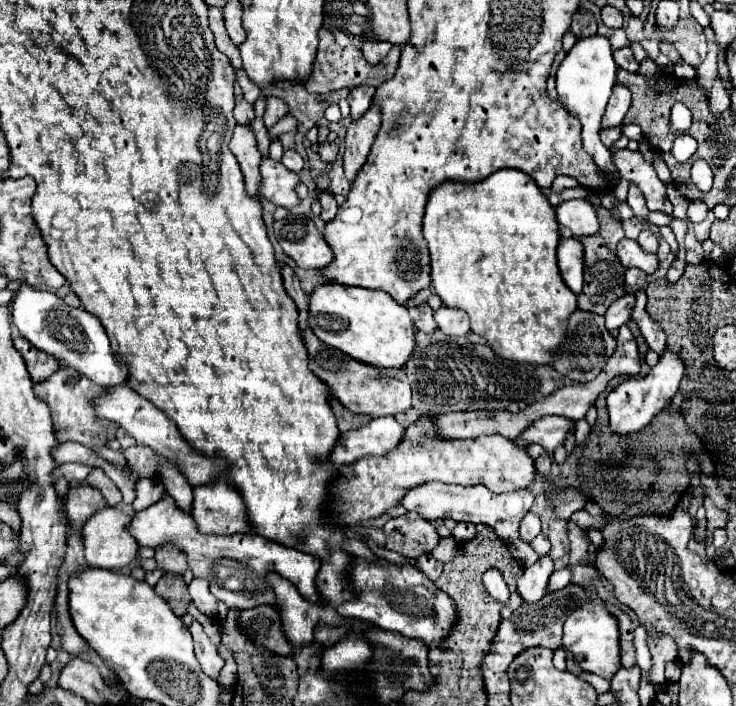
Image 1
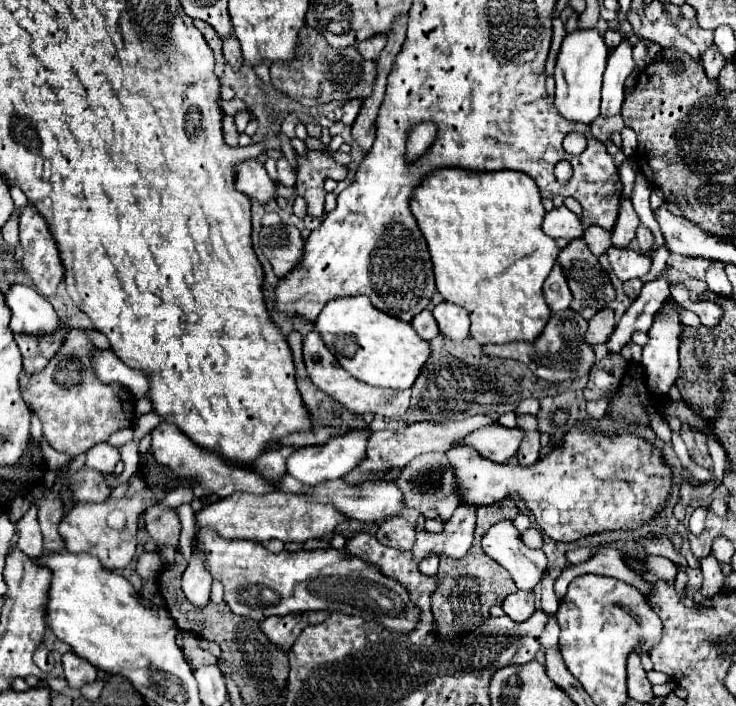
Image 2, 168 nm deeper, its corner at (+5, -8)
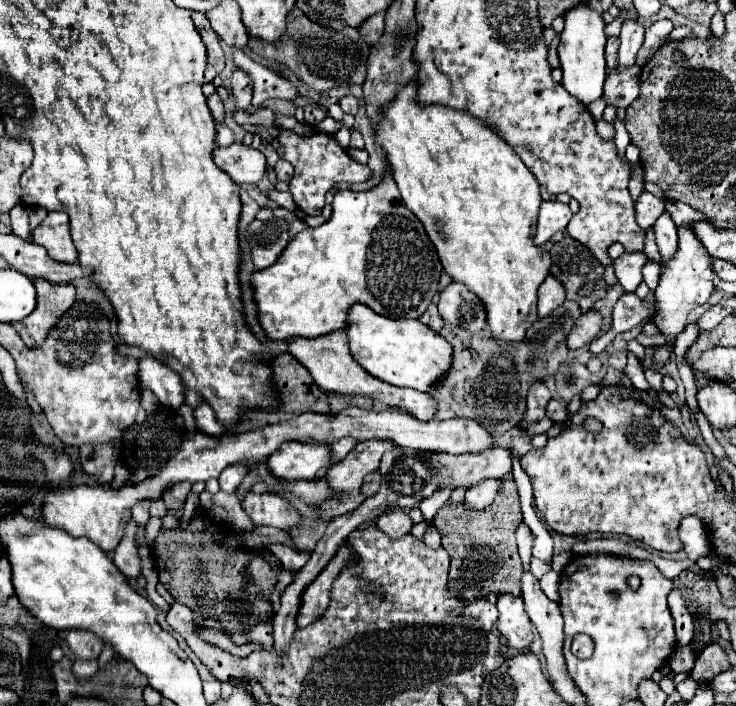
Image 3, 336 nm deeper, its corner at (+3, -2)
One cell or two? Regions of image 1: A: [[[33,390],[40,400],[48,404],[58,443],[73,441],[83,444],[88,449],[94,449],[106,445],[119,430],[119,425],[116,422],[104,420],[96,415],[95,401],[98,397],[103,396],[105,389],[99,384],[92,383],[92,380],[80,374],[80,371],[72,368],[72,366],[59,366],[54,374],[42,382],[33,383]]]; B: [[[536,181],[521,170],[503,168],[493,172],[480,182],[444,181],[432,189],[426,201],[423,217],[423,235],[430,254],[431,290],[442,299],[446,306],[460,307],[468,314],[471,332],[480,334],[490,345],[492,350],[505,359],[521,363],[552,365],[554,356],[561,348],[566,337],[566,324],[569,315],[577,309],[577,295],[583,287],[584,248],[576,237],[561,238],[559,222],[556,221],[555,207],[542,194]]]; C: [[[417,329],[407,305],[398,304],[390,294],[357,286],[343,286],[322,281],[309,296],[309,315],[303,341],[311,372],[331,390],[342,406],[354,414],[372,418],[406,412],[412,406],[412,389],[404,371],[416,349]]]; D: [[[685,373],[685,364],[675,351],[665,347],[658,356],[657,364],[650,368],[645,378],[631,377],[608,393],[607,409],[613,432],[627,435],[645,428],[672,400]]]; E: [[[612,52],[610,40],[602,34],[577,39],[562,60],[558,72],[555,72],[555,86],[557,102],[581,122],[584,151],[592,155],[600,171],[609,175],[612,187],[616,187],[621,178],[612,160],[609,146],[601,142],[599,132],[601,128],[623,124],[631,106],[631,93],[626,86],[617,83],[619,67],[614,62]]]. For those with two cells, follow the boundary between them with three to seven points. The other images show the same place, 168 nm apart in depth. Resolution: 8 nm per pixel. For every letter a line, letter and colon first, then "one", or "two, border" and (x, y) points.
A: one
B: two, border (561, 238), (556, 246), (557, 268), (563, 283), (577, 294)
C: two, border (307, 326), (321, 341), (339, 349), (354, 360), (363, 361), (374, 368), (403, 369)
D: one
E: two, border (617, 83), (612, 87), (611, 94), (607, 99), (605, 109), (600, 118), (601, 127)

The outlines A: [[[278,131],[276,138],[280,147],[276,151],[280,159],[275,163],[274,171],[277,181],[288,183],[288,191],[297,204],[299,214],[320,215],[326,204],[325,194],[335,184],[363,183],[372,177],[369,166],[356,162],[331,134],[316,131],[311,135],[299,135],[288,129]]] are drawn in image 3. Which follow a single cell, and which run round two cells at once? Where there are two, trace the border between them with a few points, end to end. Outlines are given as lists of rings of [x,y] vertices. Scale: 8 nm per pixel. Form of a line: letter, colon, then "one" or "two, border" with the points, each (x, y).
A: two, border (280, 159), (286, 159), (293, 168), (293, 173), (288, 183)

